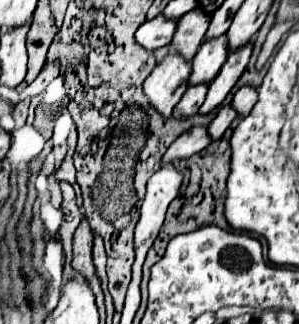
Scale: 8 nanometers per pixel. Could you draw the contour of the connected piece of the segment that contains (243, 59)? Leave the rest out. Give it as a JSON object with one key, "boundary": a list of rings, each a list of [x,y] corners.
{"boundary":[[[254,37],[246,45],[242,45],[234,53],[230,53],[230,59],[226,59],[226,63],[220,69],[220,73],[214,77],[214,81],[208,87],[206,101],[200,107],[200,115],[210,113],[214,107],[218,107],[226,99],[230,89],[236,85],[236,81],[244,73],[248,61],[250,61],[250,55],[252,55],[252,47],[254,47]]]}

